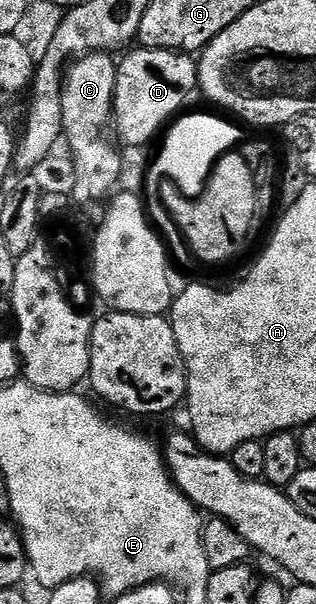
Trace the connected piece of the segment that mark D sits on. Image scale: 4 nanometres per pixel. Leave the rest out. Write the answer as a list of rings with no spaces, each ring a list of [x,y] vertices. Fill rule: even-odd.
[[[142,45],[128,50],[123,57],[115,69],[115,100],[111,106],[113,135],[115,131],[114,138],[120,144],[143,147],[184,110],[183,102],[190,97],[191,90],[194,92],[199,86],[199,64],[186,51]]]

